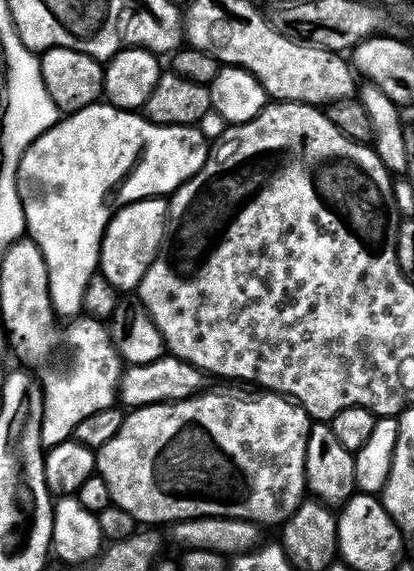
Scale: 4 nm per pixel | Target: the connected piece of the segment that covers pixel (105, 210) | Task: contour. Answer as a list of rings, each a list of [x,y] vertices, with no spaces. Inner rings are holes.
[[[99,103],[90,105],[87,109],[79,109],[69,114],[71,117],[67,121],[51,124],[48,132],[37,137],[31,145],[30,150],[24,155],[22,160],[22,173],[28,180],[34,184],[34,189],[38,192],[39,205],[32,209],[32,217],[38,220],[37,240],[42,246],[42,251],[46,255],[46,264],[50,266],[50,298],[54,303],[55,314],[59,318],[78,319],[83,316],[86,308],[86,292],[88,291],[88,283],[99,272],[100,262],[102,259],[102,240],[106,234],[106,228],[110,226],[110,218],[112,216],[112,208],[114,206],[131,205],[137,201],[148,201],[157,198],[159,195],[173,195],[186,184],[191,181],[198,172],[205,167],[212,156],[212,144],[201,133],[201,128],[193,125],[159,125],[157,121],[153,121],[149,116],[143,115],[138,111],[128,109],[120,109],[113,103]]]

